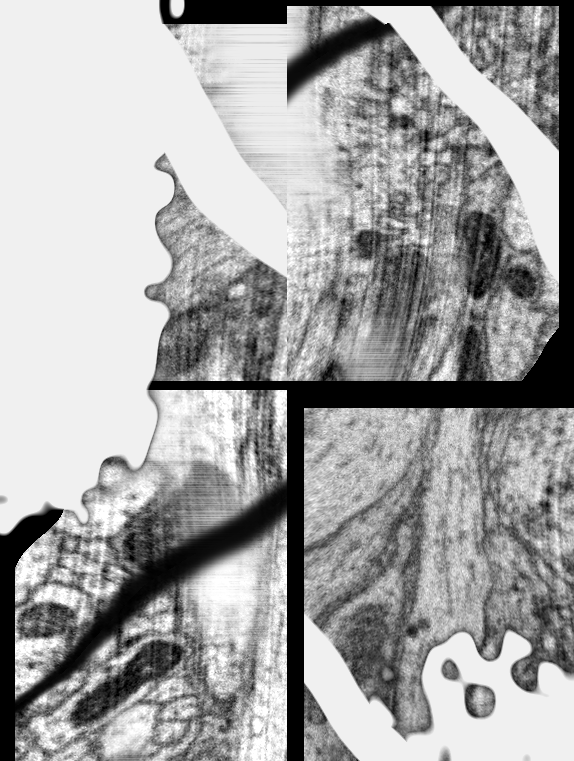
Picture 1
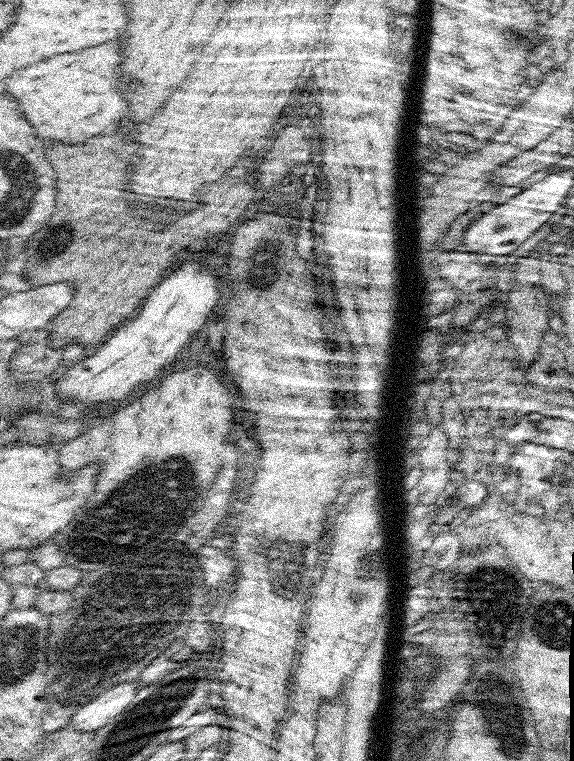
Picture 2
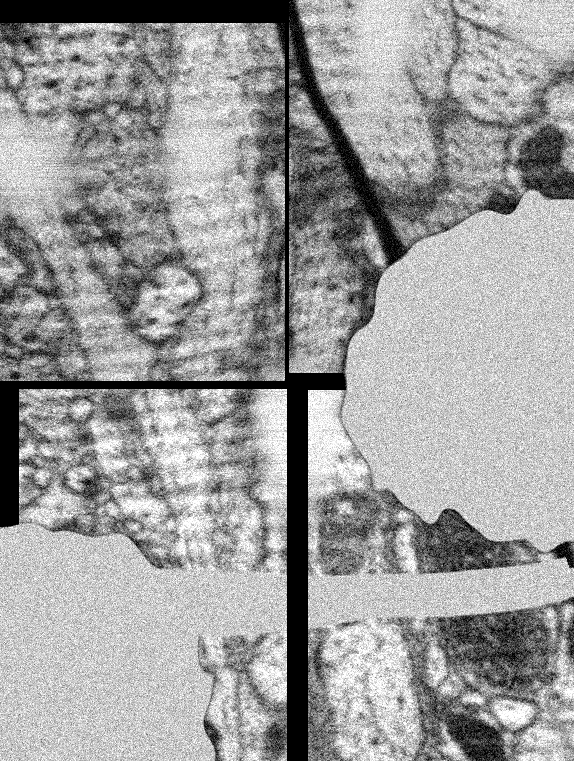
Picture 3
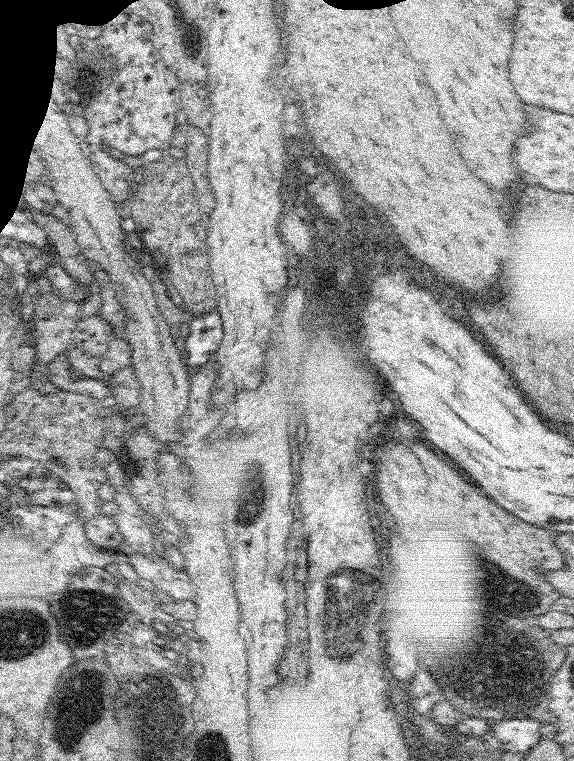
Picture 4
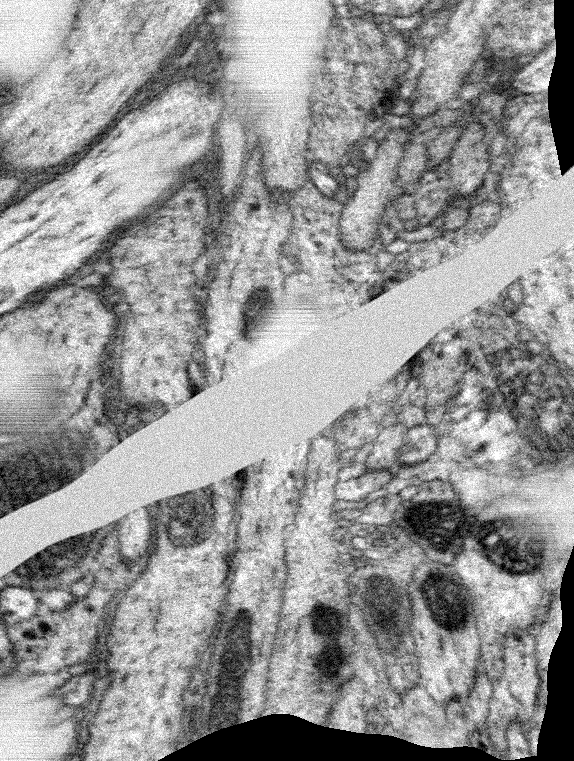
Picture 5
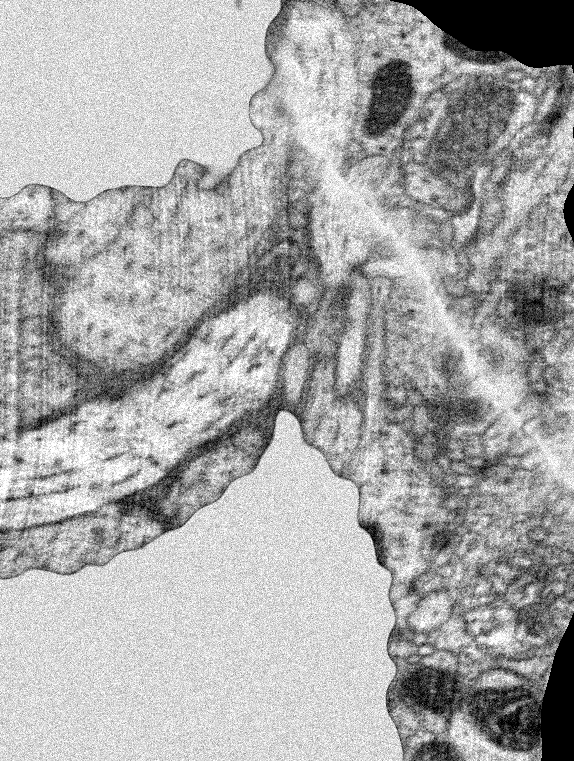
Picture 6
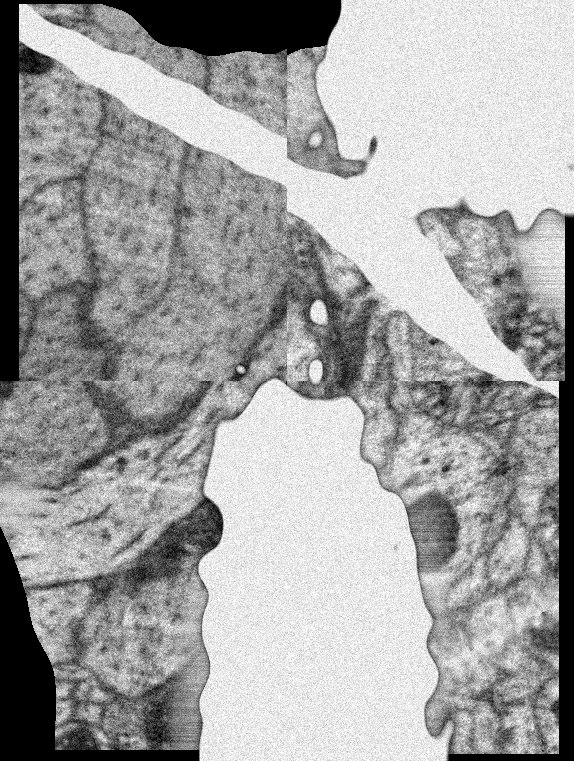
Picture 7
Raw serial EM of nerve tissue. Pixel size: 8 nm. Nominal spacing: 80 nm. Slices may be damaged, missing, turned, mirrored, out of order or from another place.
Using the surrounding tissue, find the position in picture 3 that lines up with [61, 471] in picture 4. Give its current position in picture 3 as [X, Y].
[39, 424]

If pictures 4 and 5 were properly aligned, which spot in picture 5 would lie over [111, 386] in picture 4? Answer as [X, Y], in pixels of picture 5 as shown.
[404, 230]

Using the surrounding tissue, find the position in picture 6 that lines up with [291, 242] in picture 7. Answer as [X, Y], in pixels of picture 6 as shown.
[289, 209]

